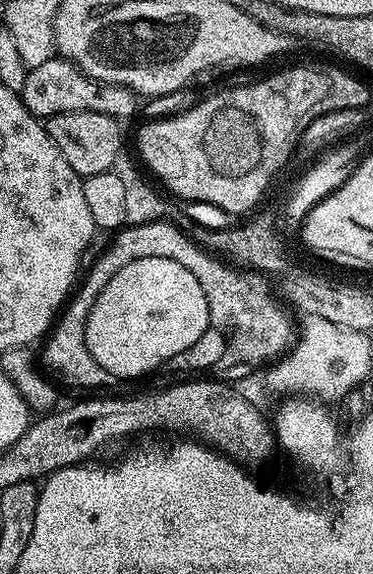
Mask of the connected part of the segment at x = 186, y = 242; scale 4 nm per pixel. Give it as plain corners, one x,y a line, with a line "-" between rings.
160,218
145,224
122,227
114,235
118,236
98,254
97,261
90,266
89,273
85,276
85,281
83,276
44,341
45,364
51,371
58,372
63,379
70,380
81,388
101,388
105,383
110,383
109,372
103,370
103,366
99,366
99,362
95,362
95,358
91,358
91,352
87,350
85,323
103,286
107,286
109,279
121,269
122,263
148,256
162,256
171,258
171,262
183,262
183,266
187,266
187,270
195,274
196,281
203,288
203,294
207,296
212,330
205,332
199,342
187,346
183,354
175,354
175,358
169,360
168,371
205,374
220,360
221,372
229,372
229,382
239,382
244,376
251,375
256,368
264,369
272,365
290,347
295,336
295,324
293,328
289,321
290,309
282,303
277,292
273,293
272,286
265,281
268,279
259,271
242,270
210,254
197,241
185,232
181,233
166,220

